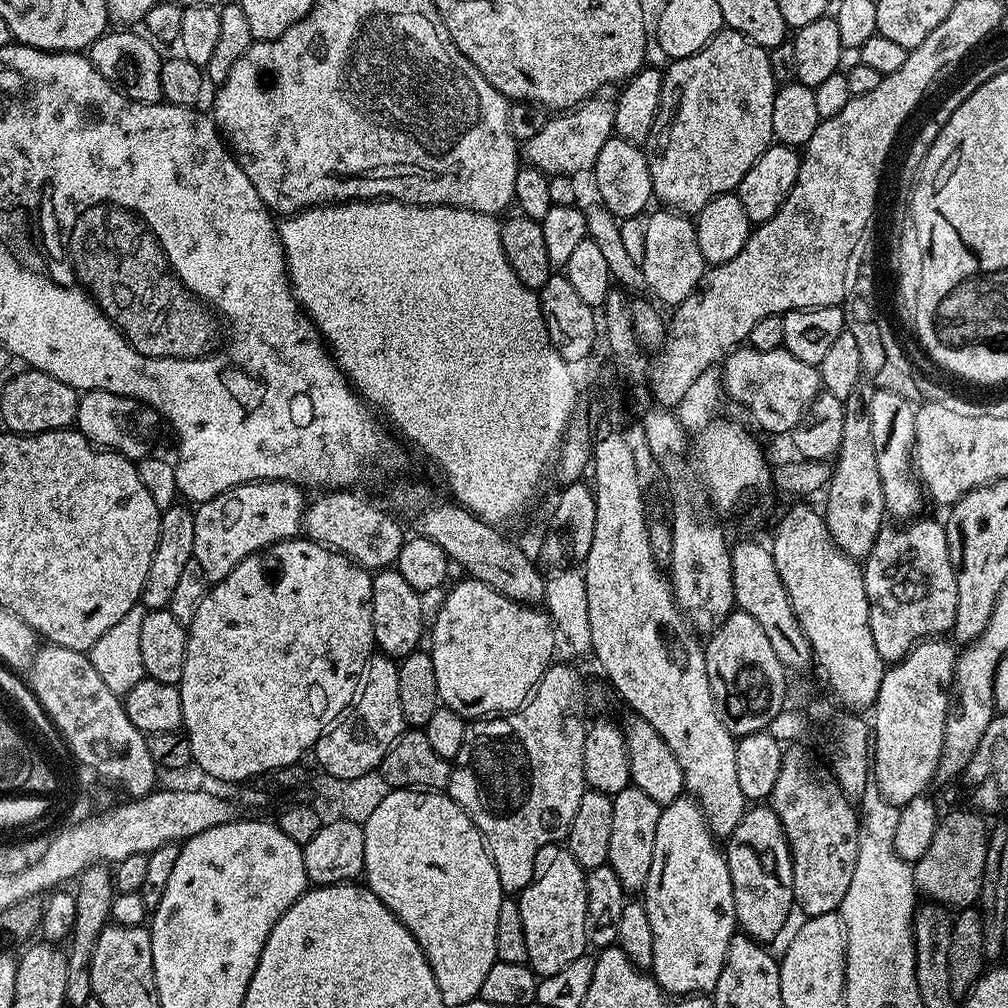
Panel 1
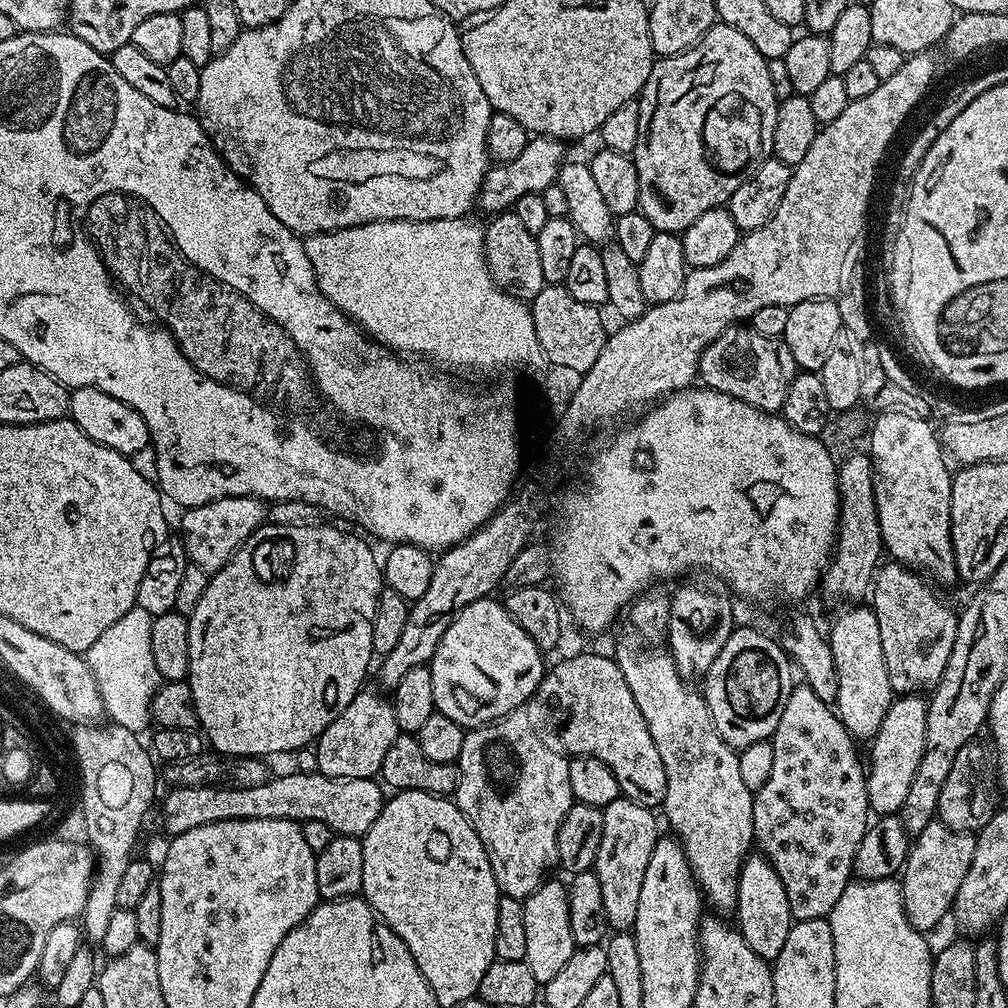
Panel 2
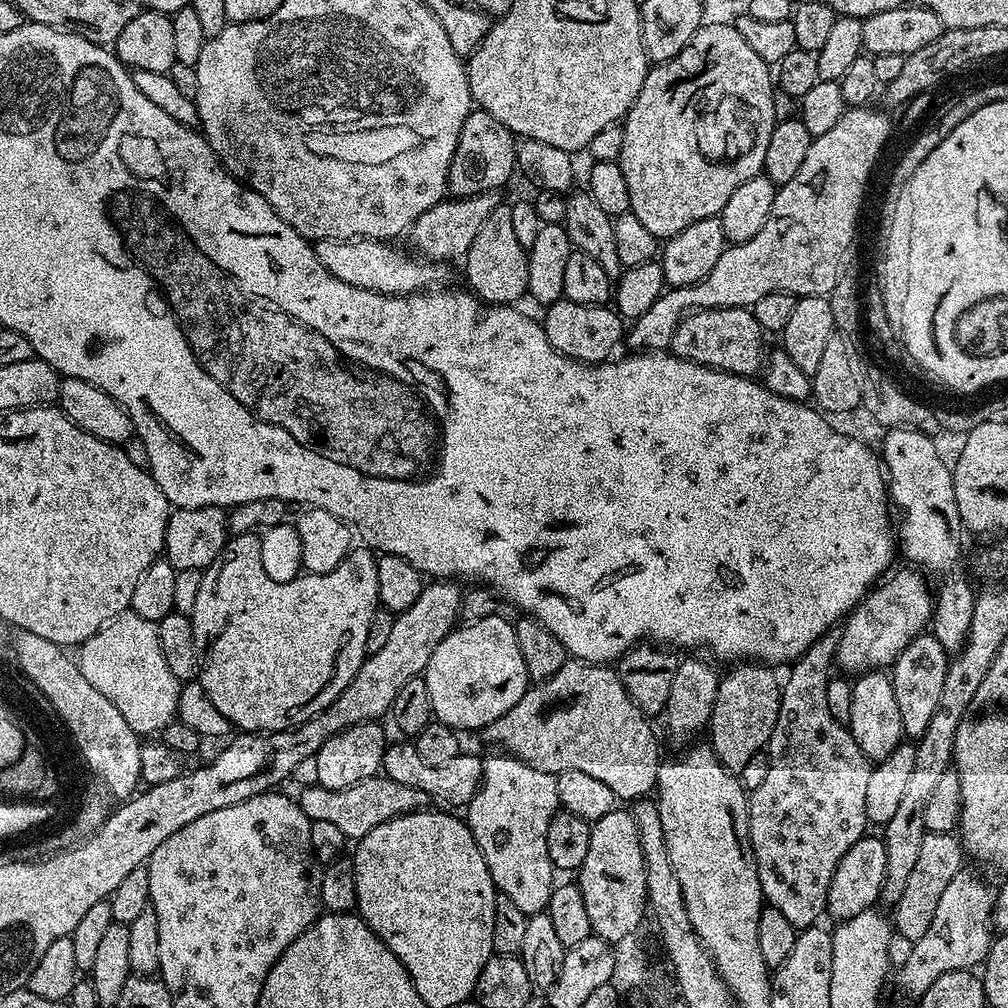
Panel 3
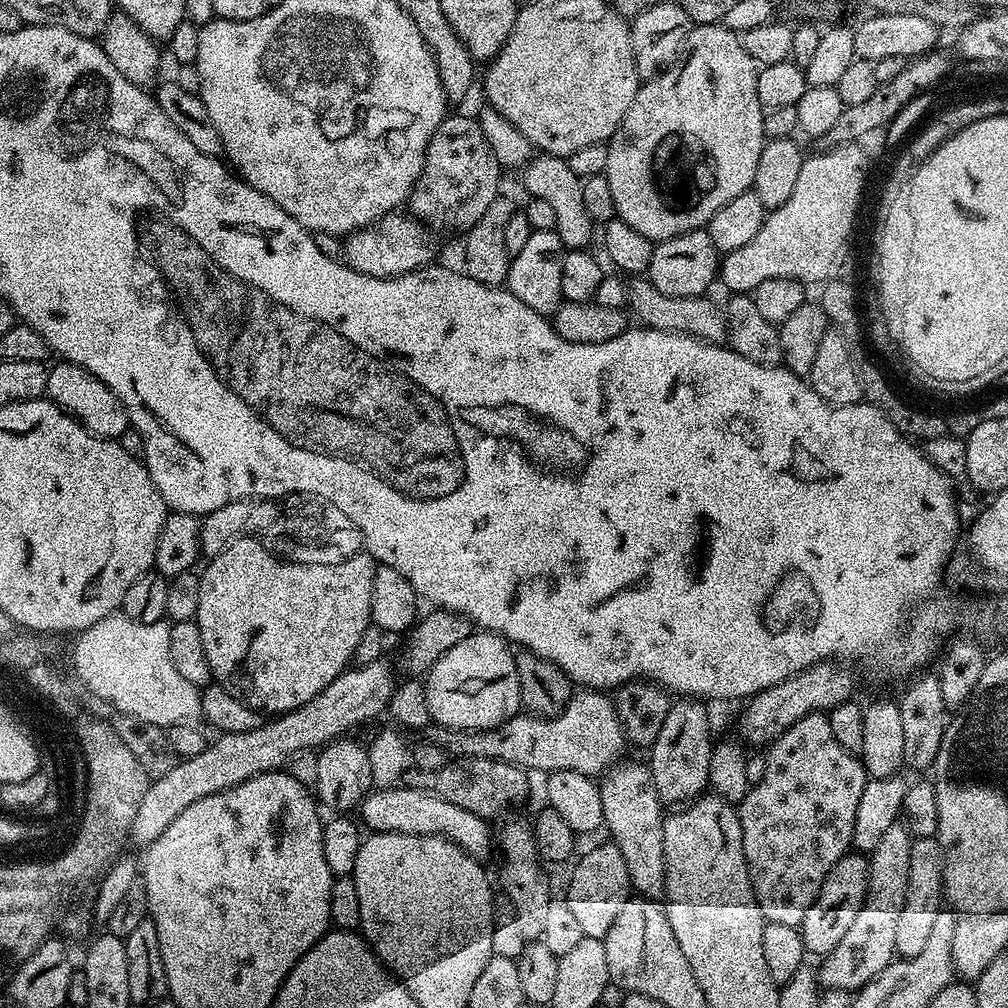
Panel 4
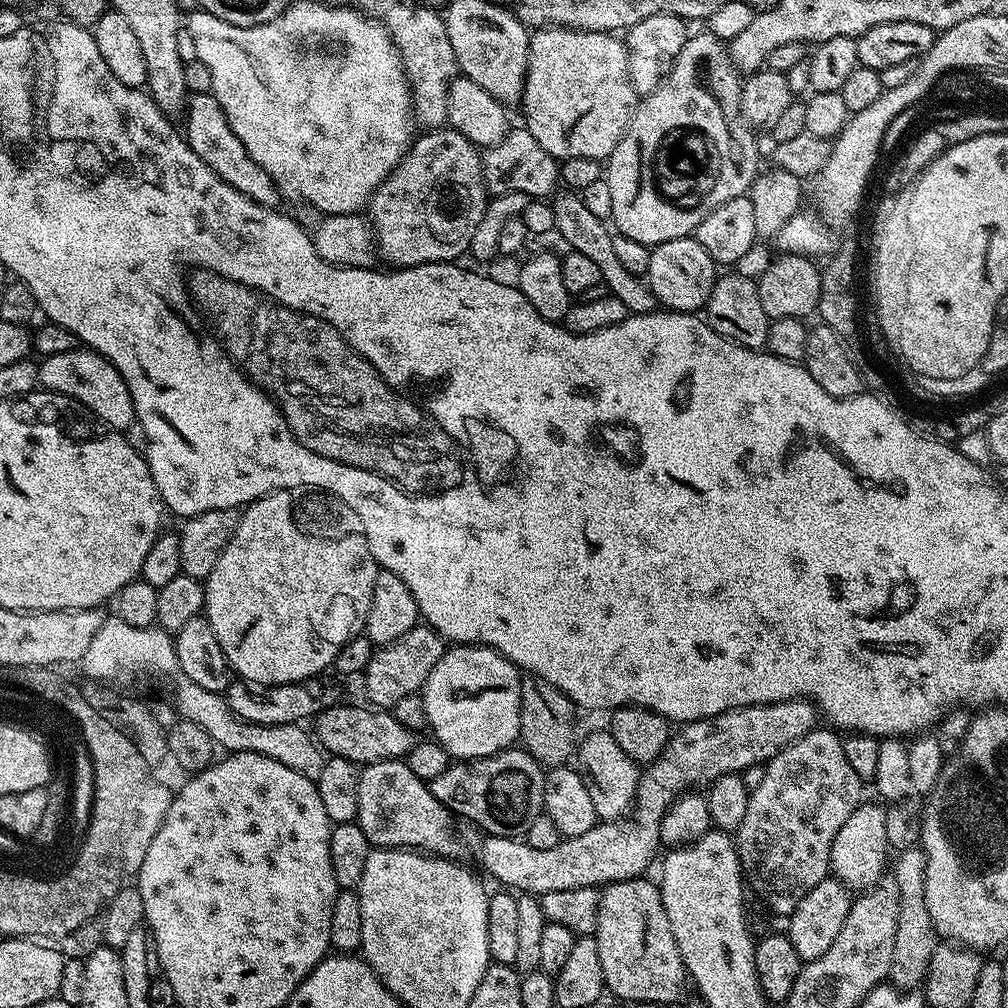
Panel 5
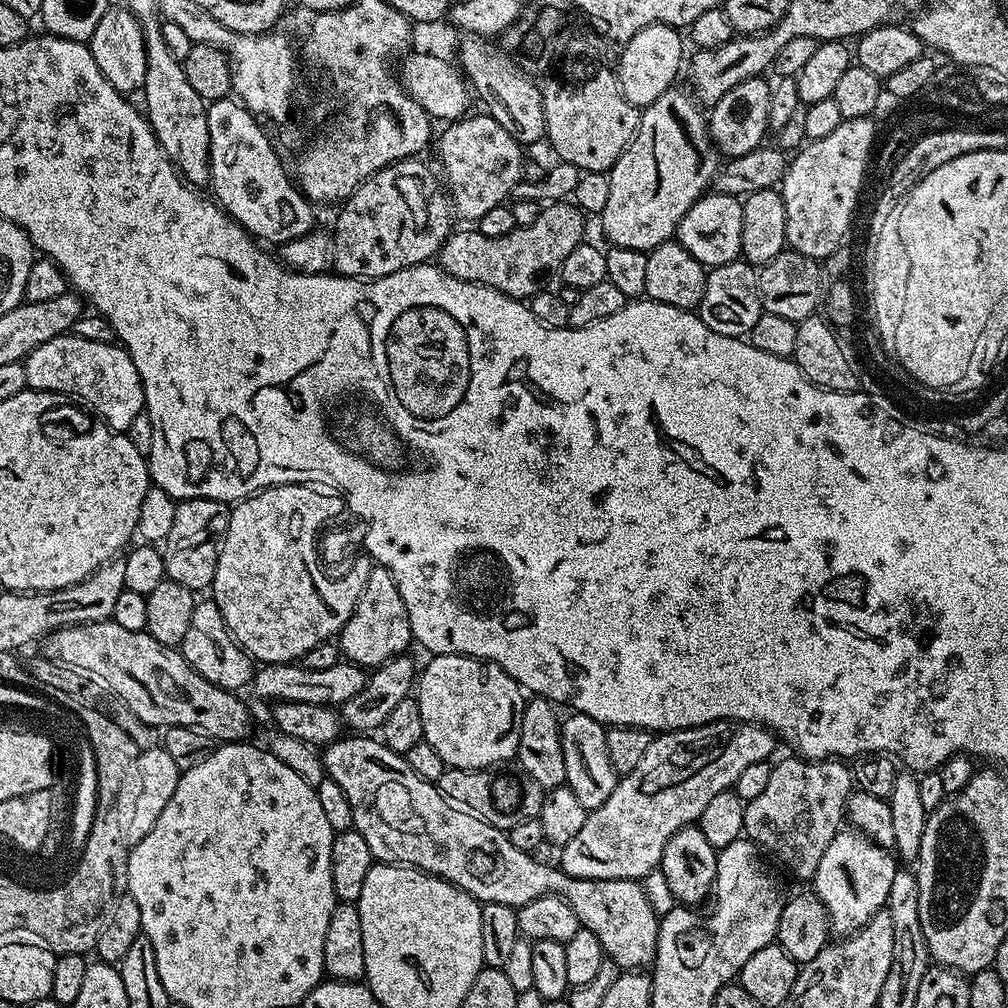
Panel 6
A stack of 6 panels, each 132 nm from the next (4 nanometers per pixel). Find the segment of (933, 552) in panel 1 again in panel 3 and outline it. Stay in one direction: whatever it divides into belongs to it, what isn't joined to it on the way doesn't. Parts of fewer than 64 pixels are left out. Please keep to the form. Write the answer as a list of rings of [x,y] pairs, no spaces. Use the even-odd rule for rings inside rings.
[[[921,634],[913,638],[891,665],[890,679],[894,698],[898,698],[898,714],[902,714],[905,737],[919,738],[926,726],[930,726],[930,718],[934,718],[934,710],[938,710],[938,698],[942,698],[942,682],[946,682],[949,663],[950,656],[942,642],[931,634]]]

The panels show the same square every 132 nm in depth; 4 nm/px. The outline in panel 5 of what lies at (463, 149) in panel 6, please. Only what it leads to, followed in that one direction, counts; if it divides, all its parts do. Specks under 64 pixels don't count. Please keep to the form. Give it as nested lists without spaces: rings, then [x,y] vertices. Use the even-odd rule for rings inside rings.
[[[515,128],[507,131],[498,144],[483,149],[484,187],[492,196],[517,191],[529,198],[551,197],[558,188],[556,184],[560,180],[560,164],[556,157],[546,154],[546,150],[534,142],[534,134],[530,134],[527,128]]]

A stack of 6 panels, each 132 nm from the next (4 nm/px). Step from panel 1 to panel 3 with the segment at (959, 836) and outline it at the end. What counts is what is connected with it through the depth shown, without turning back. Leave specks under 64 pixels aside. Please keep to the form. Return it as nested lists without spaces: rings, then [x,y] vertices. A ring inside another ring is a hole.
[[[925,832],[922,838],[922,846],[918,853],[918,859],[914,865],[914,871],[910,874],[906,887],[902,889],[902,898],[894,905],[890,912],[890,920],[894,925],[894,932],[905,942],[911,942],[923,938],[930,921],[934,918],[938,901],[946,891],[946,886],[954,874],[962,870],[960,864],[966,860],[964,845],[960,842],[959,835],[947,832],[946,834],[934,834]]]

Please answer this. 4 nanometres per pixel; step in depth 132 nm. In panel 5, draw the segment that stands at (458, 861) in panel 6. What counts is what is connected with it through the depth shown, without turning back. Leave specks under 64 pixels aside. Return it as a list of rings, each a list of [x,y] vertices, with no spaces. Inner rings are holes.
[[[403,759],[378,760],[359,769],[358,814],[355,823],[376,848],[411,848],[434,856],[459,857],[464,844],[452,829],[453,813],[434,798],[425,781],[419,780]],[[648,878],[614,880],[600,892],[594,933],[607,991],[620,1000],[639,1003],[676,1003],[688,984],[687,968],[677,948],[661,892]]]

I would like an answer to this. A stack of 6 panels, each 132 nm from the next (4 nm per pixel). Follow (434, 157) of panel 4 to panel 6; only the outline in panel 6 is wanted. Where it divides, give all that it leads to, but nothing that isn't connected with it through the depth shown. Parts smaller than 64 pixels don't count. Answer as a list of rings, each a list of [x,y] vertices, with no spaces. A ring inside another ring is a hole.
[[[409,158],[397,160],[395,164],[366,178],[366,182],[362,182],[358,190],[354,190],[354,194],[343,201],[339,209],[341,212],[336,216],[331,263],[335,275],[350,276],[353,280],[367,282],[389,276],[403,268],[412,268],[415,264],[429,263],[454,231],[454,205],[441,177],[437,173],[436,176],[432,173],[431,166],[423,164],[420,158]]]

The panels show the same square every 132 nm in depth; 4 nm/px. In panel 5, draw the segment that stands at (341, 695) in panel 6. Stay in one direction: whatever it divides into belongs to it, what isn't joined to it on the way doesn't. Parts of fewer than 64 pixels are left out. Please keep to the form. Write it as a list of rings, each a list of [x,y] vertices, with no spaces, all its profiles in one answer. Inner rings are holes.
[[[236,678],[227,690],[226,699],[230,710],[234,710],[234,714],[238,714],[238,718],[246,722],[262,726],[300,724],[319,716],[325,708],[333,708],[335,704],[341,703],[339,690],[332,684],[323,684],[322,681],[323,679],[313,678],[293,684],[259,684]]]

